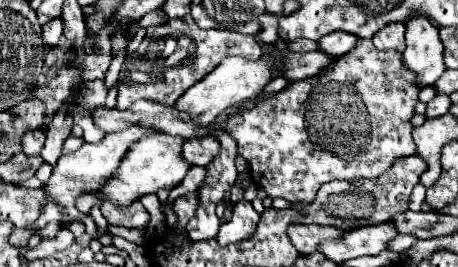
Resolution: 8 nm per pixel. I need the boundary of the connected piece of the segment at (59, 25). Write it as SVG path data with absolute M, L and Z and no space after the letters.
M55 17L47 25L43 25L43 43L45 45L57 45L59 37L63 35L63 19Z

